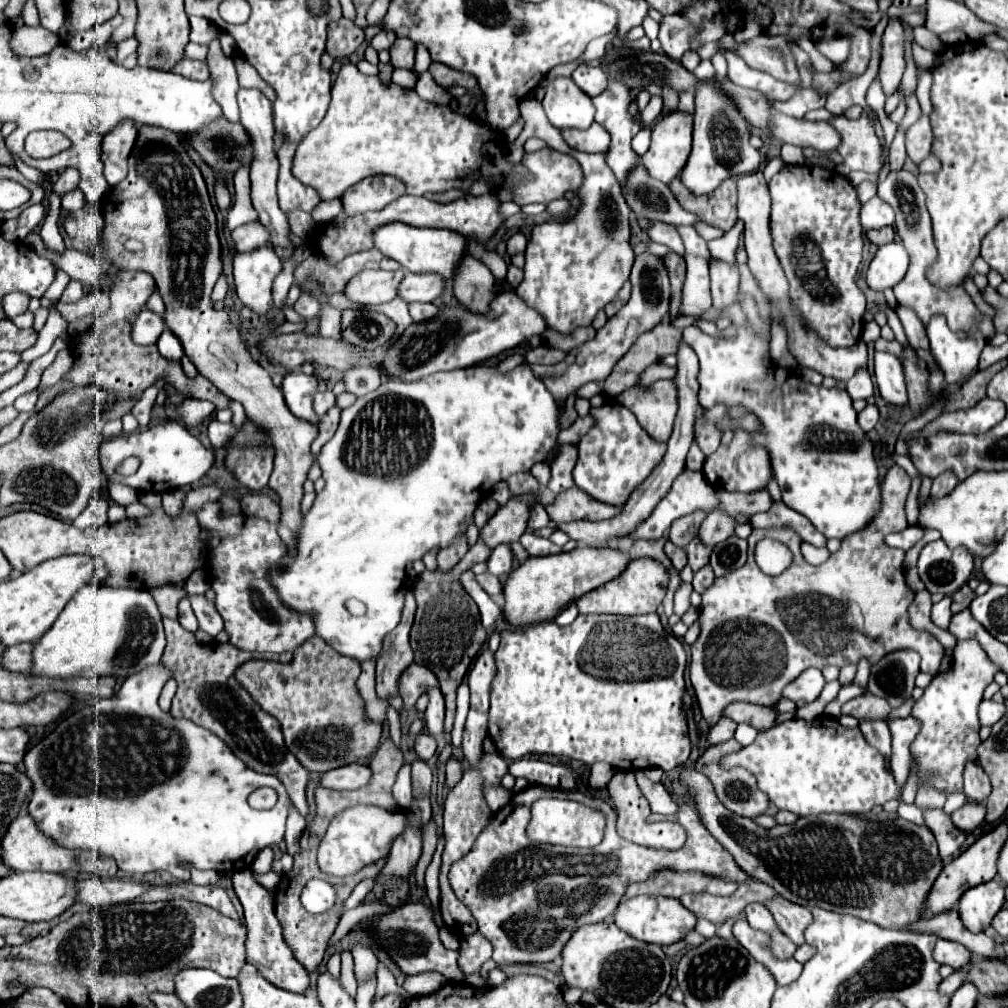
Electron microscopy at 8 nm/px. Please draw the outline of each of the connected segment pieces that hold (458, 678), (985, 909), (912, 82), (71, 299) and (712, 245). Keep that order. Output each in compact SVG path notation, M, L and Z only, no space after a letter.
M479 539L477 545L471 547L467 551L467 555L449 573L425 571L413 587L415 599L417 599L417 615L415 615L415 623L411 629L411 649L415 653L415 663L429 667L439 679L439 687L441 687L441 693L445 697L445 707L447 707L445 733L449 733L449 735L453 731L457 687L461 685L473 657L483 649L483 645L487 641L487 633L481 625L479 609L477 609L475 601L463 589L459 575L463 571L467 571L471 565L475 565L479 561L487 561L489 555L491 555L491 549L485 545L485 541Z
M991 879L989 883L981 883L977 887L971 887L961 899L961 919L969 931L979 933L987 931L991 925L991 919L997 915L997 911L1005 903L1005 887L999 879Z
M913 57L905 59L907 61L907 69L905 69L905 75L903 75L903 87L905 87L905 93L913 93L915 91L915 85L917 85L917 69L915 69L915 61Z
M71 281L61 295L61 303L77 303L81 297L83 297L83 285L77 281Z
M737 220L735 226L721 237L721 240L712 240L708 242L710 254L718 259L727 261L727 263L736 263L736 250L739 245L740 234L744 231L744 223Z

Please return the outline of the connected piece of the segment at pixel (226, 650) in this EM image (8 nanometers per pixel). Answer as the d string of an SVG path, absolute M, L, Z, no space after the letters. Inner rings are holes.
M163 617L163 625L167 635L167 647L161 661L169 665L169 669L175 675L173 679L179 683L177 693L173 697L171 713L175 717L181 715L185 719L191 719L197 725L213 731L253 771L277 775L281 783L285 783L297 811L303 817L307 817L309 805L305 799L305 789L309 783L309 771L301 763L297 763L293 755L289 755L277 719L265 713L261 705L257 705L251 699L249 691L245 691L245 687L235 679L235 671L245 661L261 659L261 655L249 655L247 651L237 651L231 647L231 643L211 641L207 645L201 645L195 641L195 635L185 631L175 619Z

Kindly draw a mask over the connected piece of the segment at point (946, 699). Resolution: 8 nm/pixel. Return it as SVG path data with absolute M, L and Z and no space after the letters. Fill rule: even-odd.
M975 639L957 641L949 671L935 675L921 699L917 699L913 717L921 721L921 731L911 743L911 765L917 769L919 785L927 781L933 789L945 795L963 791L965 765L977 759L977 747L981 745L977 709L983 701L985 687L993 681L997 671L999 667L993 667Z

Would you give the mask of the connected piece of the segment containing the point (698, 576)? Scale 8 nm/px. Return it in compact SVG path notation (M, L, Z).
M705 565L701 571L695 573L695 577L693 577L693 589L697 593L705 593L705 589L709 589L713 585L713 581L715 581L713 571L711 571L709 565Z

